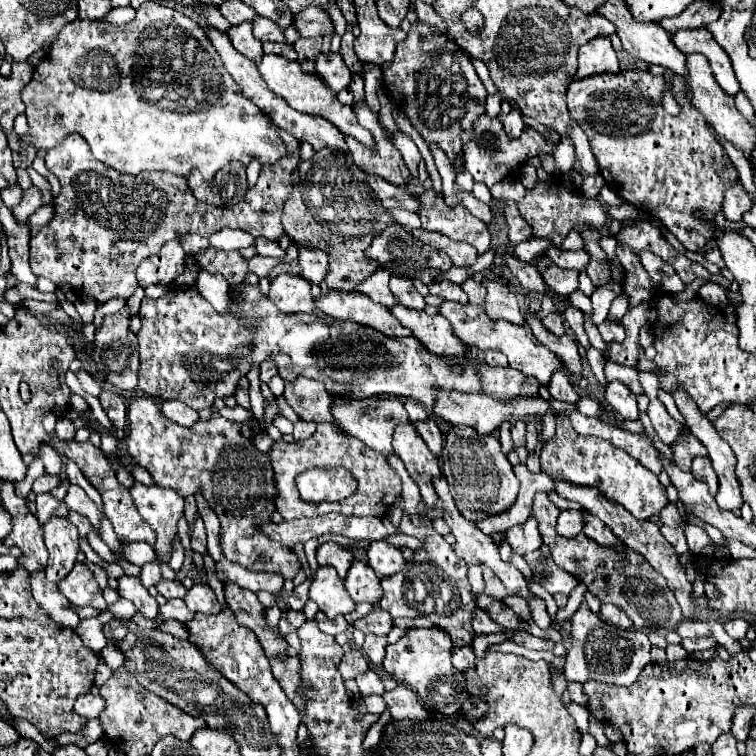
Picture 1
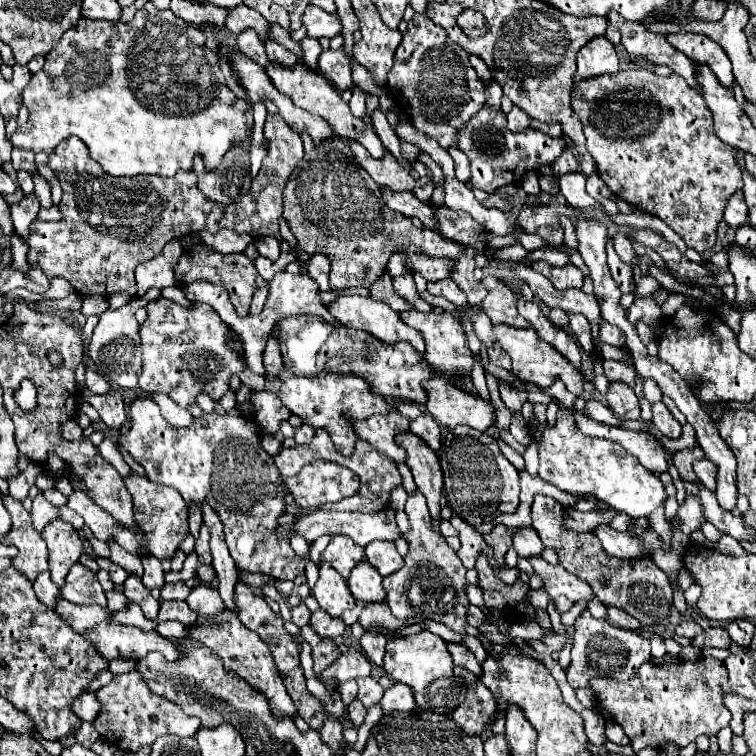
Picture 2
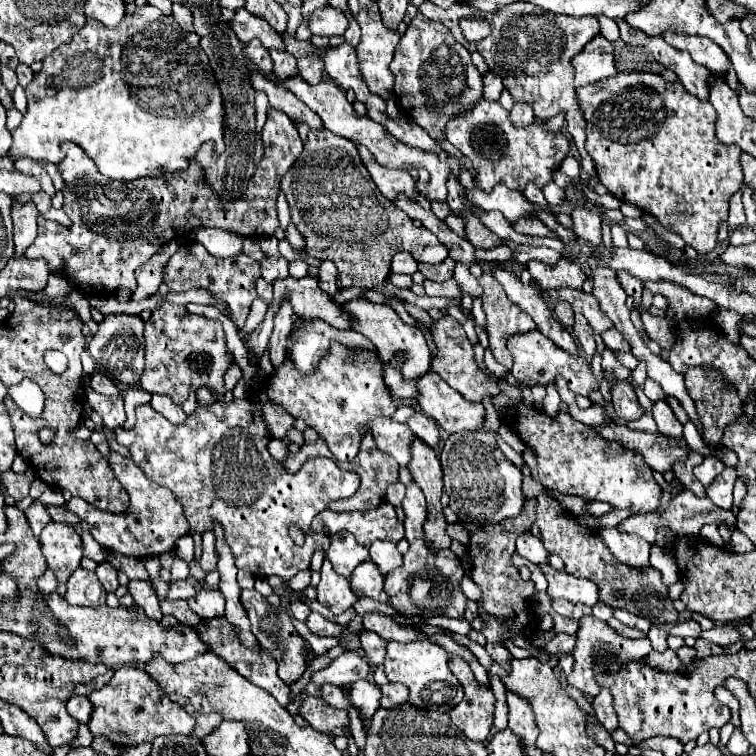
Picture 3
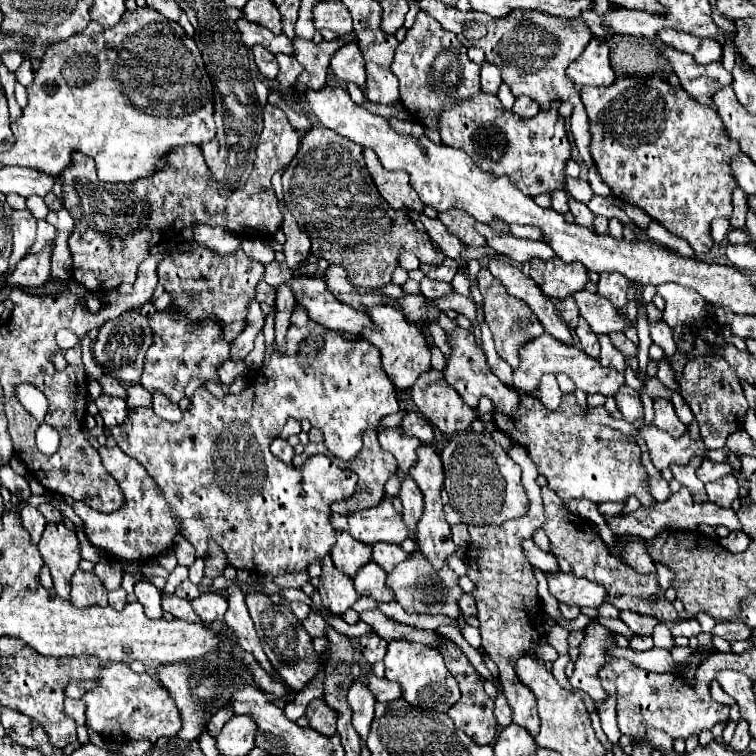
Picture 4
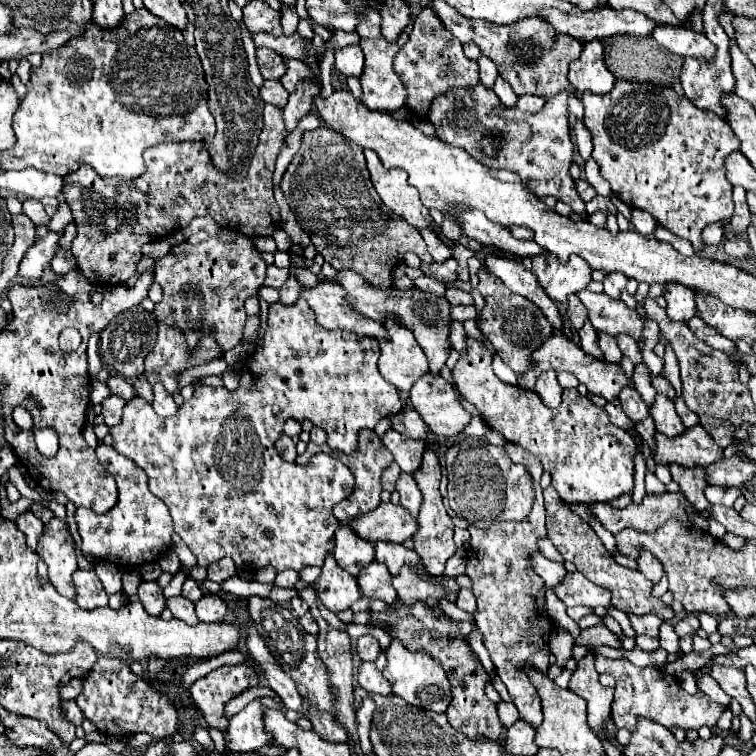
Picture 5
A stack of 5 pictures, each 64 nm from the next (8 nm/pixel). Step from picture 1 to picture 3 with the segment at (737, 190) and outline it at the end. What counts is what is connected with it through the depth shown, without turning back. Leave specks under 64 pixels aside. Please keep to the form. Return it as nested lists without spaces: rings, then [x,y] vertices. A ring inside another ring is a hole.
[[[736,192],[732,198],[730,198],[730,210],[728,210],[728,226],[734,230],[734,228],[740,228],[746,224],[746,216],[744,216],[744,204],[742,204],[742,192]]]

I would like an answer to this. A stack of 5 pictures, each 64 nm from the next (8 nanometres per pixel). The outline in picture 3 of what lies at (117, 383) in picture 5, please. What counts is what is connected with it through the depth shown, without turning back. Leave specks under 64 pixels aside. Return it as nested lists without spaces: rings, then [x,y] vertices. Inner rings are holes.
[[[94,372],[90,376],[90,388],[94,388],[100,394],[120,394],[118,386],[110,378],[106,378],[104,374],[100,374],[100,372]]]

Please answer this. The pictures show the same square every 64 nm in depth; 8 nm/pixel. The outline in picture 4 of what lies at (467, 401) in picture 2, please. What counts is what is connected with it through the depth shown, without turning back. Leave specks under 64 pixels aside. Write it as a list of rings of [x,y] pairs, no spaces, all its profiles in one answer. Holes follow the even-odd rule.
[[[434,368],[424,372],[424,376],[420,376],[410,390],[420,414],[446,436],[470,430],[472,422],[478,420],[478,410],[464,404],[460,394],[446,384],[442,372]]]

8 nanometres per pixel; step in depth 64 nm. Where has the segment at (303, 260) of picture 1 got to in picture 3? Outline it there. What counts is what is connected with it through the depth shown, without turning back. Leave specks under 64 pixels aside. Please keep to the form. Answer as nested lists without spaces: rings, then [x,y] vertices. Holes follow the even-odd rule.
[[[322,260],[318,266],[318,282],[326,294],[336,294],[336,266],[330,260]]]

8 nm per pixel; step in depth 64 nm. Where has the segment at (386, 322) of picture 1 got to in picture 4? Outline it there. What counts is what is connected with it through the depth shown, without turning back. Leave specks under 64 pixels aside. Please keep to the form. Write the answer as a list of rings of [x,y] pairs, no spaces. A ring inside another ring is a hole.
[[[376,306],[376,308],[368,308],[366,312],[374,324],[374,328],[364,328],[362,330],[362,338],[372,342],[380,354],[382,354],[382,368],[388,374],[388,378],[396,384],[396,388],[406,390],[410,388],[420,374],[430,370],[430,350],[426,346],[426,338],[422,336],[422,332],[418,332],[416,326],[408,324],[406,318],[390,308],[390,306]]]

